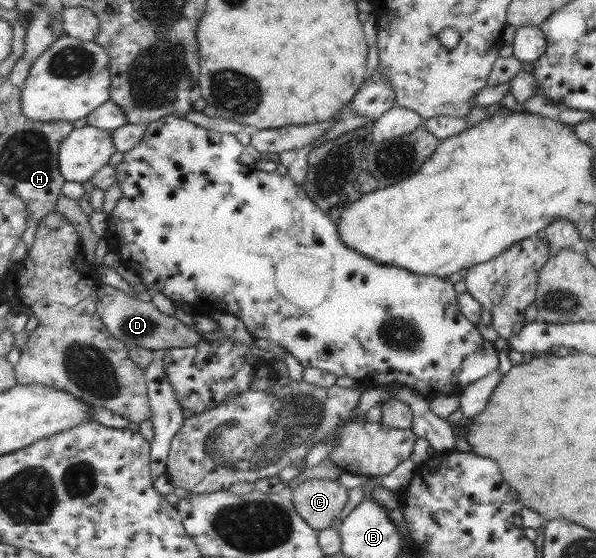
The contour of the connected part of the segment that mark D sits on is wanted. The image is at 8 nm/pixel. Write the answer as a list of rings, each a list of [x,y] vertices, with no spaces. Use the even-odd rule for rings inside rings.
[[[100,283],[98,290],[97,310],[107,330],[128,347],[145,347],[158,352],[172,348],[192,347],[204,340],[196,330],[188,328],[188,325],[182,323],[180,319],[160,311],[152,301],[134,299],[132,295],[103,283]]]

